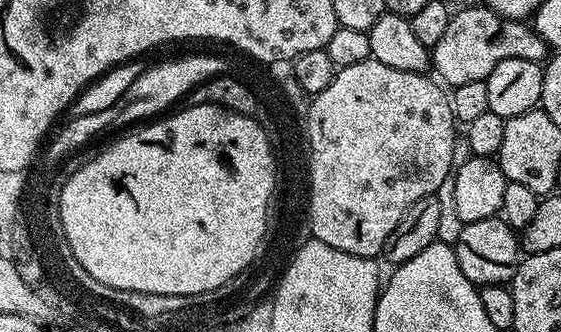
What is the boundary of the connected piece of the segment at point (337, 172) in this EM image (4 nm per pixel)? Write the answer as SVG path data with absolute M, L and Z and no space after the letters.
M375 58L341 67L332 84L328 84L324 92L311 97L306 126L312 160L309 233L317 241L340 248L340 252L348 252L352 256L377 259L388 236L396 232L396 224L404 220L408 208L421 198L437 195L445 182L447 185L456 166L456 123L447 91L433 77L388 68L388 64L380 64Z

